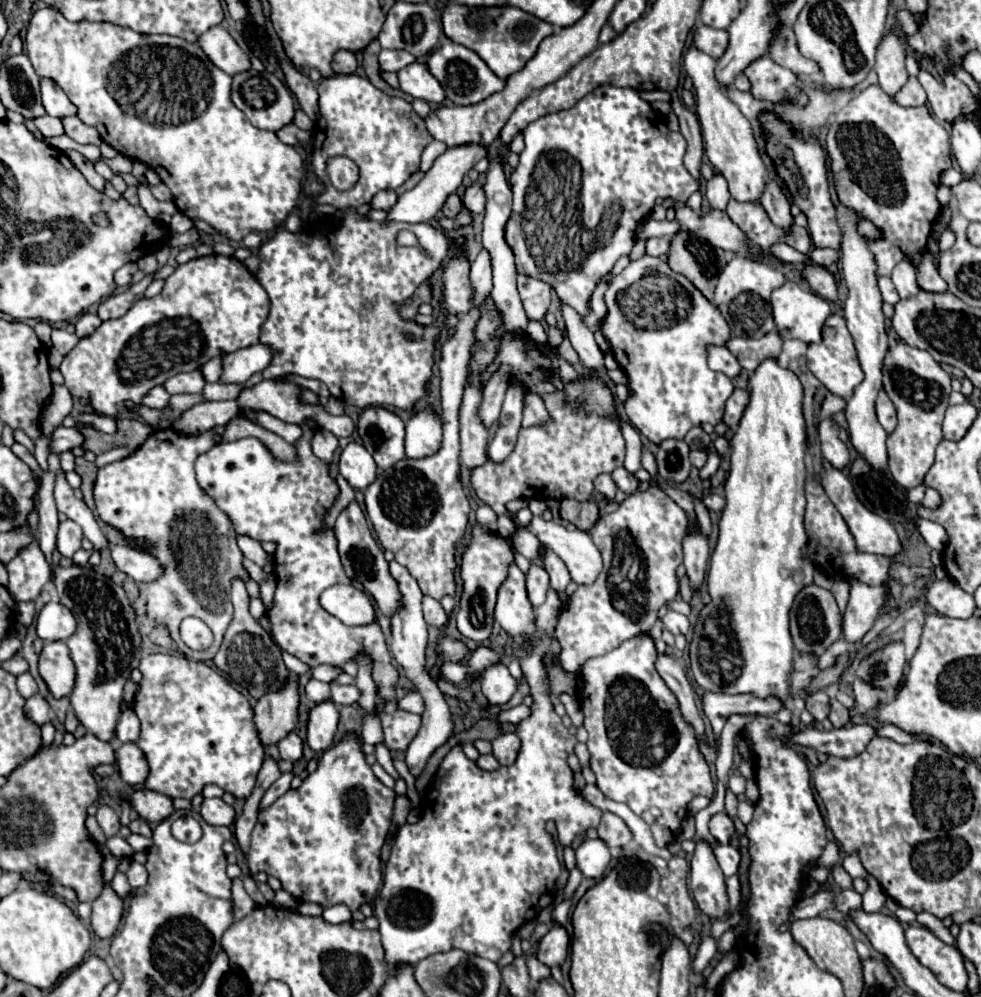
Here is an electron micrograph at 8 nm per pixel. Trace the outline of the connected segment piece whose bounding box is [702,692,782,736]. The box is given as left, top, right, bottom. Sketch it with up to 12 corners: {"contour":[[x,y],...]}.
{"contour":[[704,694],[702,710],[720,736],[732,714],[778,712],[776,698]]}

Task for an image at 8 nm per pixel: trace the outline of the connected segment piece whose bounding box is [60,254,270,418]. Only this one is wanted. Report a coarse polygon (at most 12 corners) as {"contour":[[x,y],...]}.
{"contour":[[194,258],[60,364],[98,414],[260,342],[262,284]]}

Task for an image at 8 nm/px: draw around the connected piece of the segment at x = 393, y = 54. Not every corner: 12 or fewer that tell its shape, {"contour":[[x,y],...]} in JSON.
{"contour":[[382,50],[380,70],[400,72],[416,58],[404,50]]}

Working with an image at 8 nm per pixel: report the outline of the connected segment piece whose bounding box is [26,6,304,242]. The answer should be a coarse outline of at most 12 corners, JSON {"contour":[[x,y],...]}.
{"contour":[[34,12],[26,54],[240,242],[304,164],[196,42]]}

